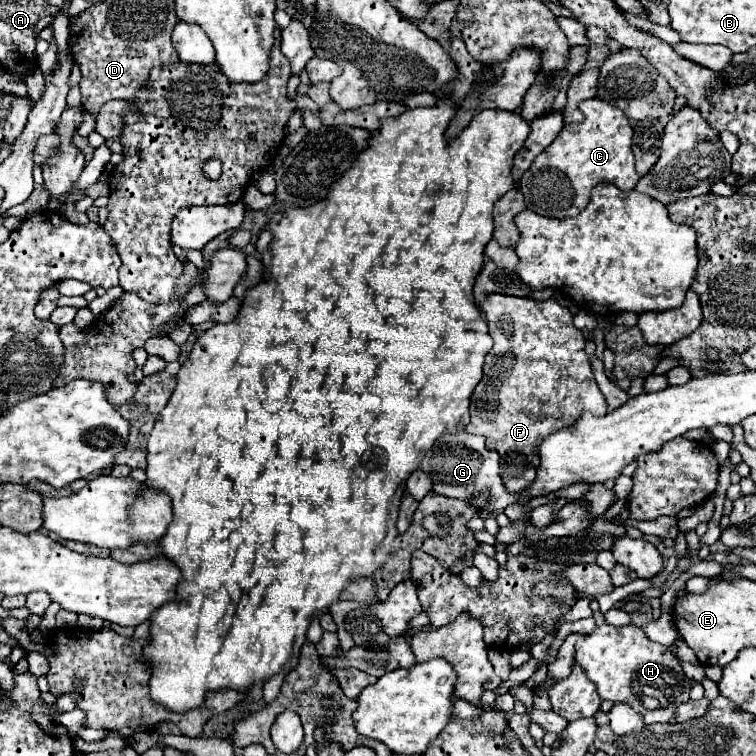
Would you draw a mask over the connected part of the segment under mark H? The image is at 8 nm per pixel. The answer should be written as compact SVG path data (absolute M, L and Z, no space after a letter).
M600 625L590 635L576 643L576 663L586 677L596 685L602 699L614 703L628 703L636 709L646 725L674 721L676 707L690 699L692 681L684 675L678 659L668 647L650 641L636 625Z

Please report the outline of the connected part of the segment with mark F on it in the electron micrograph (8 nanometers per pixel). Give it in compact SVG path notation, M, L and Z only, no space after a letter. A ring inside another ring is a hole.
M494 293L494 295L488 295L486 301L480 305L480 309L484 311L486 315L486 321L488 321L488 327L490 327L490 335L492 335L492 349L490 353L486 355L486 363L484 363L484 377L482 381L476 385L474 393L472 393L472 403L470 403L470 423L466 425L466 431L468 433L476 433L476 435L484 435L486 437L486 446L488 449L494 449L500 453L500 475L502 475L502 481L506 485L508 491L512 493L520 493L524 491L536 477L536 469L538 469L538 463L540 463L540 457L538 457L538 447L542 443L544 437L564 429L564 427L570 427L572 423L576 423L576 419L582 415L582 411L590 411L594 415L606 415L608 409L606 409L606 399L604 395L600 393L598 385L596 385L596 379L594 379L594 373L592 373L592 367L590 367L590 359L586 357L584 353L584 337L582 333L574 327L572 323L572 313L562 307L556 299L546 299L546 301L536 301L536 299L526 299L526 297L508 297L508 295L500 295L500 293Z

